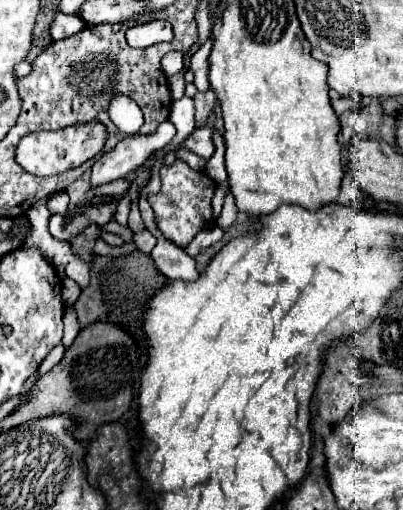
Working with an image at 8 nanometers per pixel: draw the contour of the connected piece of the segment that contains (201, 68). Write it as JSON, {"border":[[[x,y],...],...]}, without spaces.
{"border":[[[208,36],[208,40],[200,46],[200,50],[190,60],[190,70],[194,72],[194,84],[196,84],[198,90],[208,90],[210,88],[208,56],[212,52],[212,46],[214,46],[214,40],[212,40],[212,36]]]}

